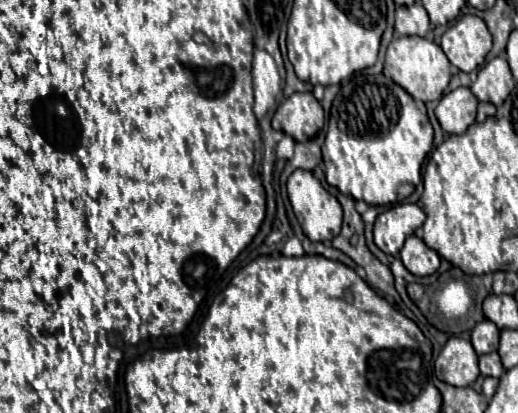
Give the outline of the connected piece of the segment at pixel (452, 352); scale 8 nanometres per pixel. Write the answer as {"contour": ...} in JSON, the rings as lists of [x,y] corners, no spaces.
{"contour":[[[450,337],[434,363],[434,373],[440,381],[450,383],[454,387],[472,385],[480,375],[478,355],[472,343],[460,337]]]}

